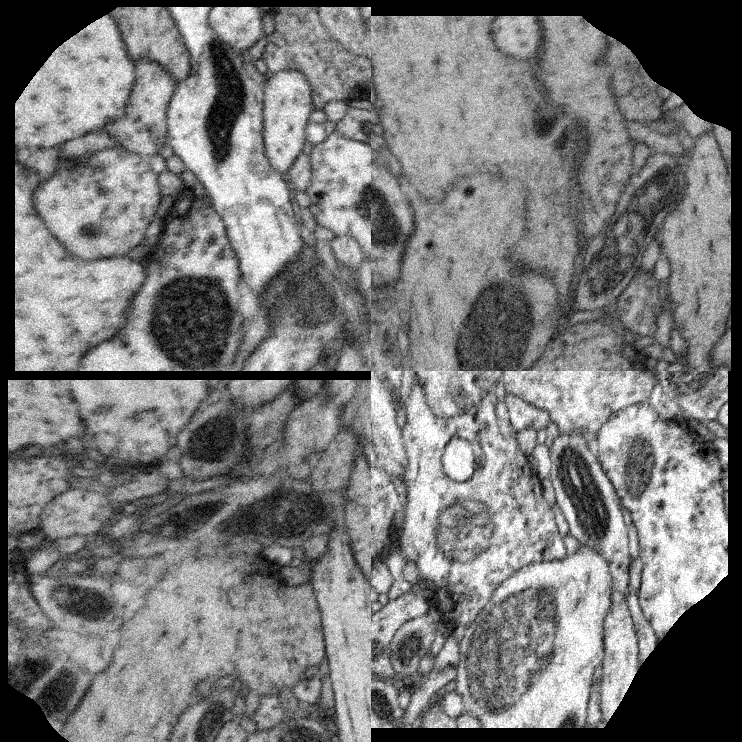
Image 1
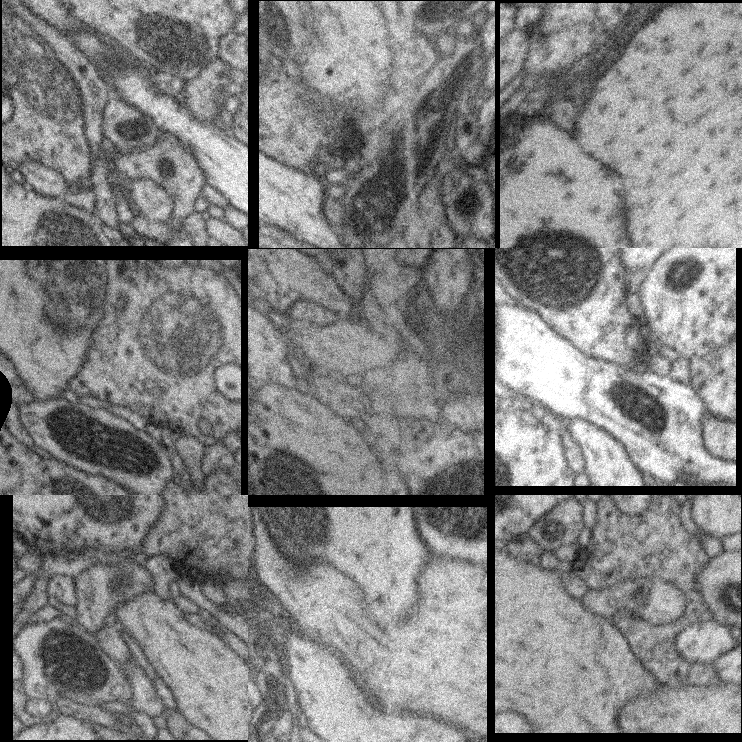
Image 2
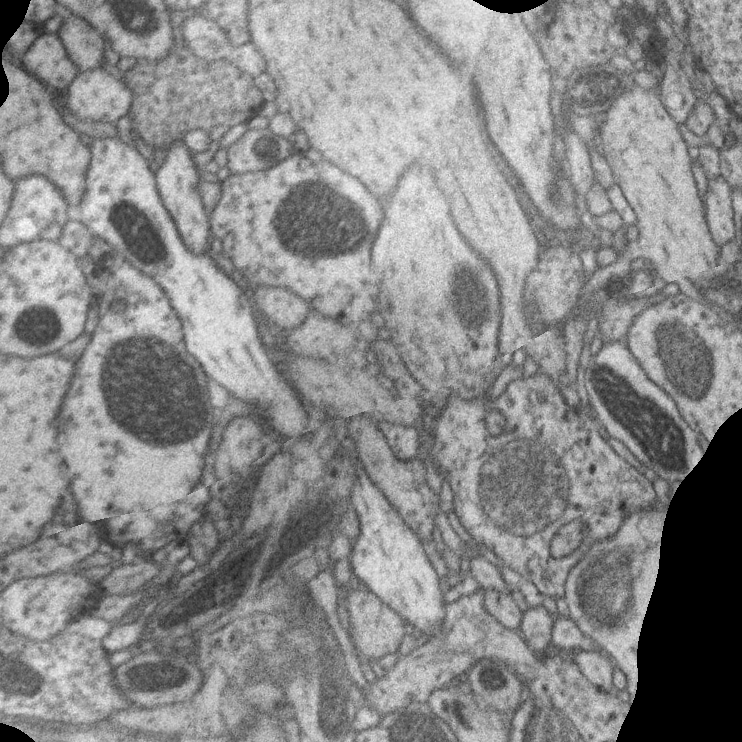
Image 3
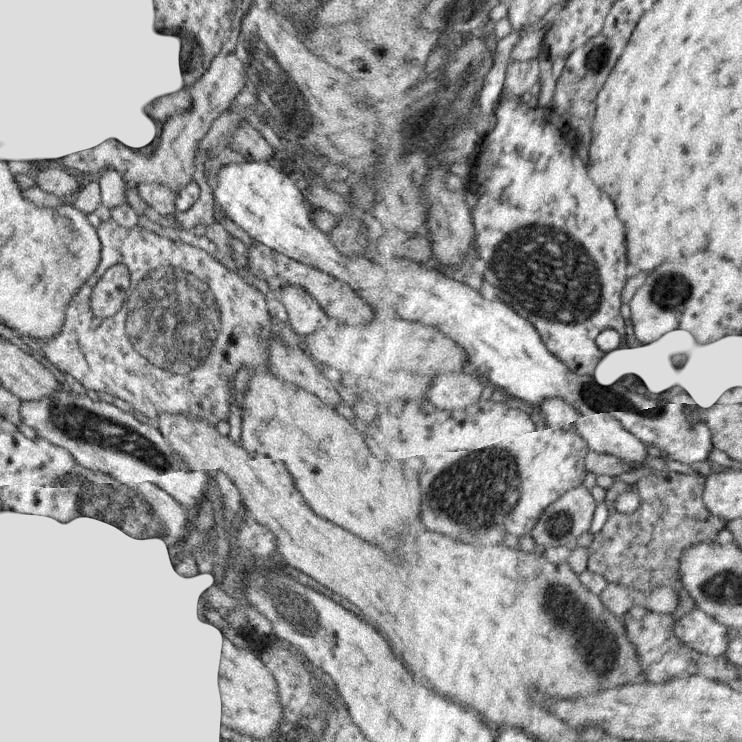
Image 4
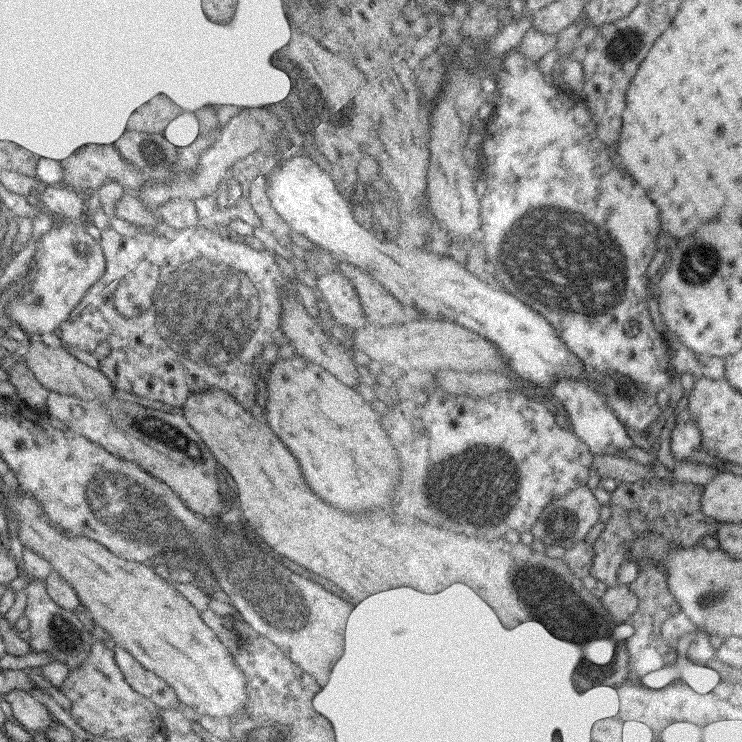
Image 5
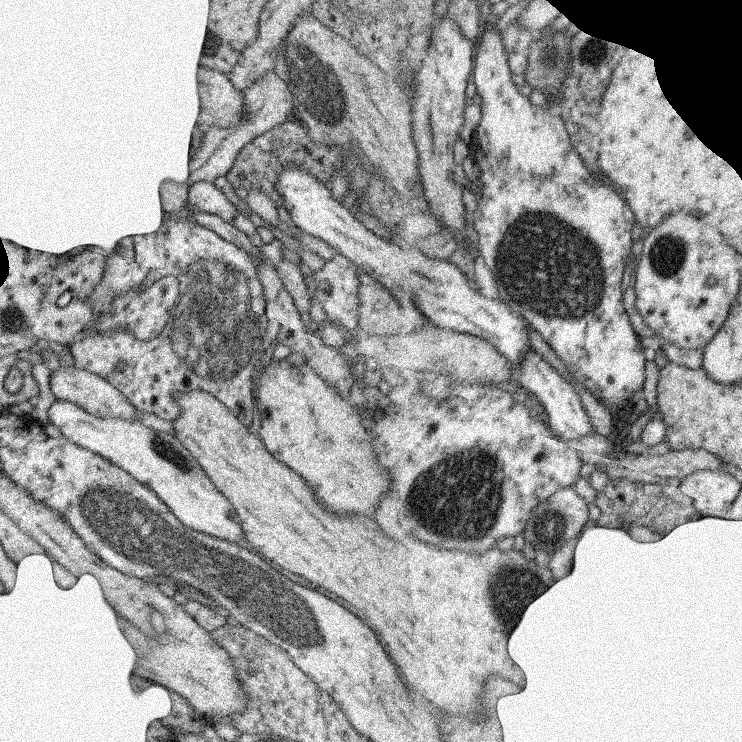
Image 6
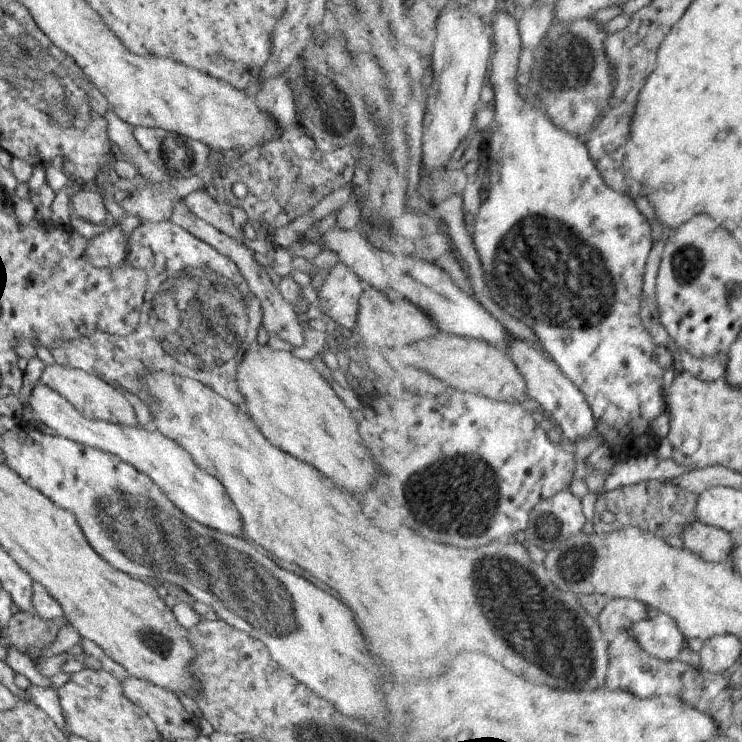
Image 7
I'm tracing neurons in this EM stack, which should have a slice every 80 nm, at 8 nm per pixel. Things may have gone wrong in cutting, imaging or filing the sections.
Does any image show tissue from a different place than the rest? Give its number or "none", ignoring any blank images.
none

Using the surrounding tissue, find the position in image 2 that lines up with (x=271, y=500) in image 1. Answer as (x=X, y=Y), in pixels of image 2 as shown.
(x=388, y=212)

